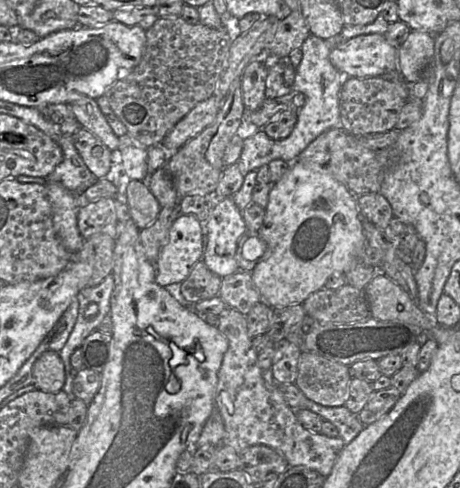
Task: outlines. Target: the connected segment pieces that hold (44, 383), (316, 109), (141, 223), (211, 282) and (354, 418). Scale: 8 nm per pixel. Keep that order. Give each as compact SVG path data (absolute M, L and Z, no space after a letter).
M47 351L34 363L32 368L32 383L46 393L57 393L63 389L65 372L59 353Z
M378 15L377 18L369 23L369 24L366 24L366 25L344 25L343 28L342 28L342 31L338 34L338 35L335 35L333 37L330 37L328 39L322 39L322 38L319 38L317 36L314 36L312 34L310 34L306 39L305 41L303 42L302 46L301 46L301 51L302 51L302 59L301 59L301 62L299 64L299 66L296 68L296 73L295 73L295 79L294 79L294 82L293 82L293 85L292 85L292 91L293 92L300 92L300 93L303 93L305 95L305 104L299 108L298 110L298 113L297 113L297 121L295 123L295 126L293 128L293 130L291 131L291 133L286 137L286 138L283 138L281 140L274 140L274 139L271 139L269 138L265 132L263 130L258 130L257 132L255 133L249 133L249 132L246 132L246 130L243 130L242 128L240 129L240 132L238 133L238 135L241 135L242 139L243 139L243 146L242 146L242 151L241 151L241 154L240 154L240 157L238 159L238 162L237 162L237 165L238 165L238 168L241 172L241 174L244 176L246 175L247 173L249 173L250 171L252 170L255 170L257 171L260 167L264 166L264 165L268 165L272 160L275 160L275 159L282 159L288 163L293 163L294 161L296 161L296 158L297 156L313 141L315 140L320 134L322 134L323 132L329 130L329 129L332 129L332 128L342 128L342 122L341 122L341 117L340 117L340 111L339 111L339 91L341 89L341 86L342 84L344 83L344 81L346 80L346 78L353 78L353 77L345 77L344 74L342 74L340 71L338 71L333 65L332 63L330 62L330 59L329 59L329 55L330 55L330 52L333 48L335 48L336 46L340 45L342 42L344 41L347 41L351 38L354 38L356 36L359 36L359 35L364 35L364 34L375 34L375 33L378 33L378 34L384 34L387 30L387 27L388 27L388 22L383 18L382 15Z
M131 180L125 191L126 205L129 215L139 230L151 225L161 207L147 187L146 180Z
M199 260L189 276L180 284L180 292L185 301L195 304L217 296L220 284L221 278L212 273L202 260Z
M308 399L305 408L319 415L322 419L331 422L338 430L339 437L344 445L348 444L365 427L358 416L349 411L344 405L336 407L326 407L319 405Z

